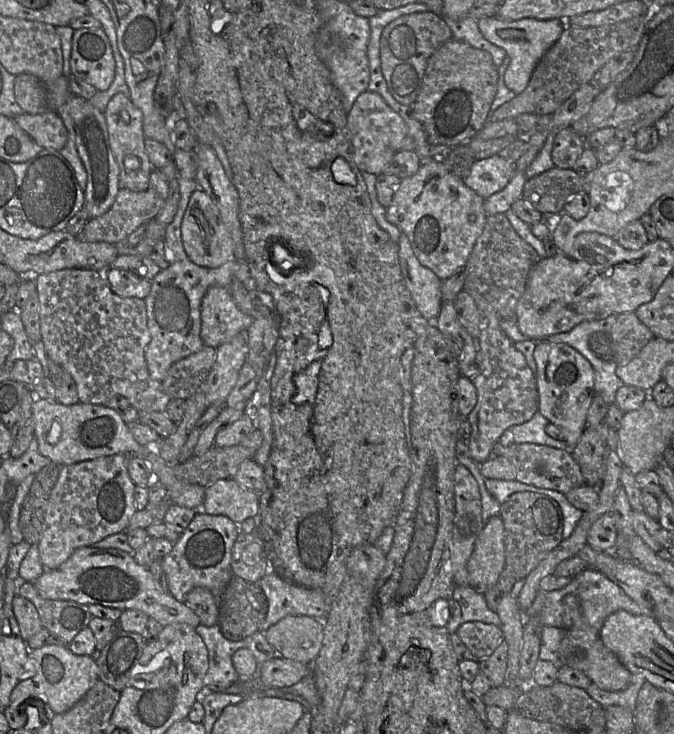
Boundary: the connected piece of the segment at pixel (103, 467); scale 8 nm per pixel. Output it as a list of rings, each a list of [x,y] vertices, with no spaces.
[[[125,454],[103,456],[61,467],[47,505],[44,531],[37,545],[40,561],[45,570],[57,569],[79,547],[91,546],[110,535],[126,531],[129,520],[137,511],[134,503],[136,484],[127,469],[129,456]]]

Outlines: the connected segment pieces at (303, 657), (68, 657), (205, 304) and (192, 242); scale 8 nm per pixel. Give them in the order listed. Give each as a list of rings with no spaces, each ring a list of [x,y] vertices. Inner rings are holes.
[[[289,615],[269,627],[264,634],[277,656],[311,665],[322,645],[323,628],[323,620]]]
[[[44,645],[30,650],[29,658],[35,661],[37,673],[13,689],[9,706],[14,709],[30,709],[32,705],[29,703],[39,700],[47,703],[54,713],[64,713],[79,702],[99,680],[99,668],[92,656],[76,655],[64,645]]]
[[[211,286],[201,302],[201,332],[207,346],[217,348],[245,333],[253,318],[234,302],[229,290]]]
[[[198,187],[191,195],[181,223],[182,242],[188,257],[207,268],[217,268],[234,259],[234,243],[212,198]]]

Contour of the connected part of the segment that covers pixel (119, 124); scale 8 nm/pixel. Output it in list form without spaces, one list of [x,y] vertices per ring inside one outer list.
[[[116,93],[102,112],[108,131],[110,148],[119,166],[122,187],[142,192],[148,188],[151,172],[155,169],[145,150],[142,112],[134,106],[129,96]]]

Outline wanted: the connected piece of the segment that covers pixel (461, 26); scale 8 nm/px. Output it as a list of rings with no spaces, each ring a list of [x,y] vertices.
[[[469,15],[458,20],[445,20],[452,30],[454,39],[489,52],[497,68],[502,64],[504,57],[507,55],[505,50],[492,44],[482,35],[478,27],[478,20]]]

